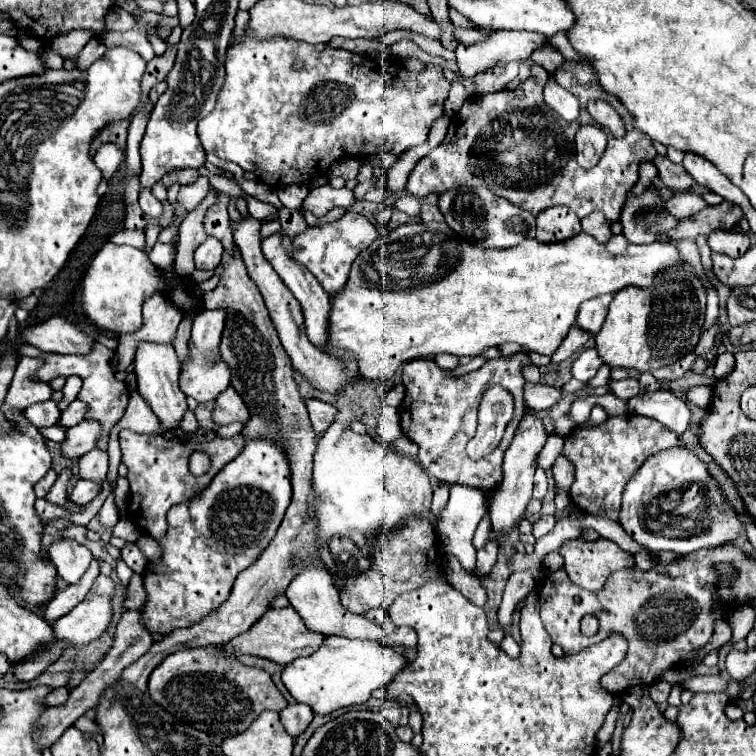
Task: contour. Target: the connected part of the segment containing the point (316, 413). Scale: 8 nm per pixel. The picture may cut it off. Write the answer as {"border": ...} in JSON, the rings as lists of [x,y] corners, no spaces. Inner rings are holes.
{"border":[[[306,399],[306,407],[308,407],[308,415],[310,415],[314,433],[322,435],[330,427],[330,423],[336,415],[336,407],[330,403],[324,403],[320,399]]]}

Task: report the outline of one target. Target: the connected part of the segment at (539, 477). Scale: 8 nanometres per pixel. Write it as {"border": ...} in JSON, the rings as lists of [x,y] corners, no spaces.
{"border":[[[536,469],[536,477],[534,477],[534,497],[536,499],[542,499],[546,495],[546,489],[548,489],[548,479],[546,479],[546,473]]]}

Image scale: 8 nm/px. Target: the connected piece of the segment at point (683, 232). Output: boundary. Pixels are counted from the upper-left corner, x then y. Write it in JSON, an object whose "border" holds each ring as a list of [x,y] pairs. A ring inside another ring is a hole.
{"border":[[[722,201],[716,207],[706,207],[704,211],[678,221],[676,231],[672,231],[672,239],[698,239],[708,237],[716,229],[738,229],[744,219],[742,207],[730,201]]]}

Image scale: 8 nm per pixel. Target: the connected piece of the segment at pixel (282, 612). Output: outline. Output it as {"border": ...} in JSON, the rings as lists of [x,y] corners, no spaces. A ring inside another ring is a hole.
{"border":[[[284,607],[284,609],[268,609],[254,625],[248,633],[242,633],[238,637],[234,637],[226,647],[228,653],[238,655],[238,653],[252,653],[258,657],[266,657],[272,659],[276,663],[292,663],[298,657],[306,657],[312,655],[314,651],[320,649],[322,641],[326,639],[326,635],[310,631],[302,617],[294,611],[294,607]]]}

